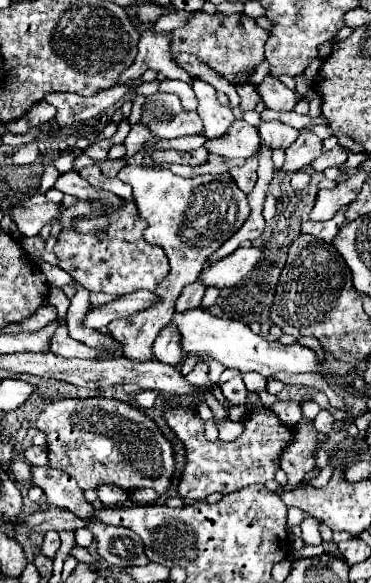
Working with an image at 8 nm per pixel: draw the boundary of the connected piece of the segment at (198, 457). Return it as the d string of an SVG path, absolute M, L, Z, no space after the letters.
M185 407L167 409L165 419L167 419L167 425L185 443L185 449L187 449L187 465L183 469L183 477L177 491L181 497L187 497L193 501L203 501L209 493L227 495L247 485L264 483L268 479L268 474L271 476L271 473L275 472L273 467L279 468L281 453L293 437L291 429L283 425L277 419L277 415L269 409L263 409L259 413L249 413L249 417L243 421L245 431L231 443L207 441L203 435L203 419L197 413L193 413L193 409L185 409Z

